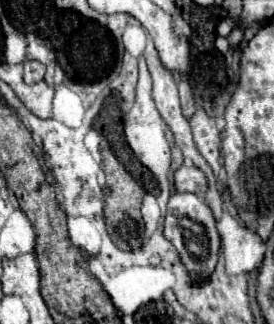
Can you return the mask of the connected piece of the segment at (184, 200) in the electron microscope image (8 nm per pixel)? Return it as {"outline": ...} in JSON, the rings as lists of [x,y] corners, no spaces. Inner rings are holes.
{"outline":[[[176,193],[170,197],[164,217],[164,237],[178,249],[180,261],[192,281],[202,283],[202,279],[210,277],[210,271],[214,271],[218,261],[220,239],[212,211],[200,197],[196,197],[194,193]]]}

